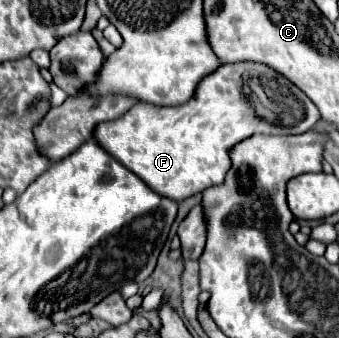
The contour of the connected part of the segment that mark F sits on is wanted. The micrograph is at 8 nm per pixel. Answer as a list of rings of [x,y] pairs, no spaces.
[[[236,62],[236,64],[222,64],[214,72],[210,72],[208,78],[202,78],[194,96],[180,106],[160,108],[150,104],[136,104],[120,118],[100,122],[98,128],[94,130],[94,140],[112,158],[118,158],[122,166],[126,166],[138,178],[142,178],[142,182],[148,184],[148,188],[152,188],[156,194],[180,202],[210,186],[218,186],[224,180],[226,170],[230,168],[228,150],[234,144],[242,142],[244,138],[262,132],[272,136],[302,134],[308,132],[318,120],[320,112],[316,104],[286,76],[278,74],[276,70],[260,62]]]

